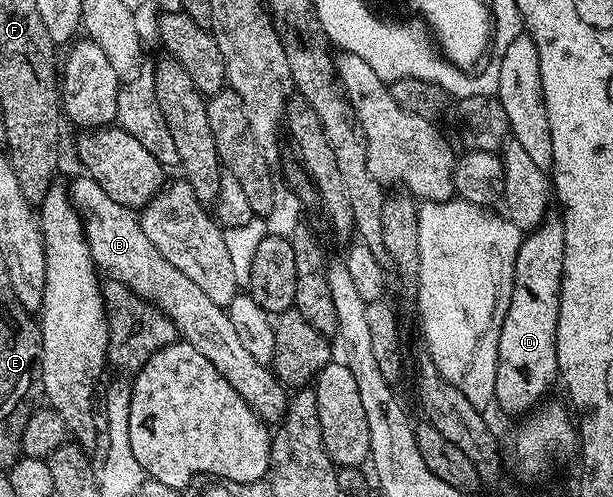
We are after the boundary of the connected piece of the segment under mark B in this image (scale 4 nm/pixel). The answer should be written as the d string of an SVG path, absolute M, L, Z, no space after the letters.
M79 174L74 180L74 185L72 183L69 185L68 191L70 199L74 201L74 207L78 210L78 215L82 217L82 228L86 231L86 245L90 248L95 269L103 273L106 271L105 275L109 279L119 280L137 296L144 298L149 304L156 305L174 323L179 337L196 350L200 350L200 354L204 354L204 358L208 358L208 362L212 362L212 366L220 370L228 386L232 386L232 390L236 390L240 398L248 402L250 409L260 419L264 422L281 421L285 417L288 405L287 389L267 365L256 362L256 358L252 358L252 353L240 343L240 338L232 326L229 311L216 306L216 302L212 302L212 298L204 295L200 286L196 286L196 282L188 278L188 274L180 274L180 270L176 270L176 266L172 266L172 262L168 262L168 258L164 258L164 254L160 254L160 250L156 250L156 246L148 242L148 237L144 235L142 229L141 219L131 209L120 206L120 202L114 201L113 198L108 198L108 194L104 194L104 190L100 190L100 186L96 186L96 182L90 176Z

